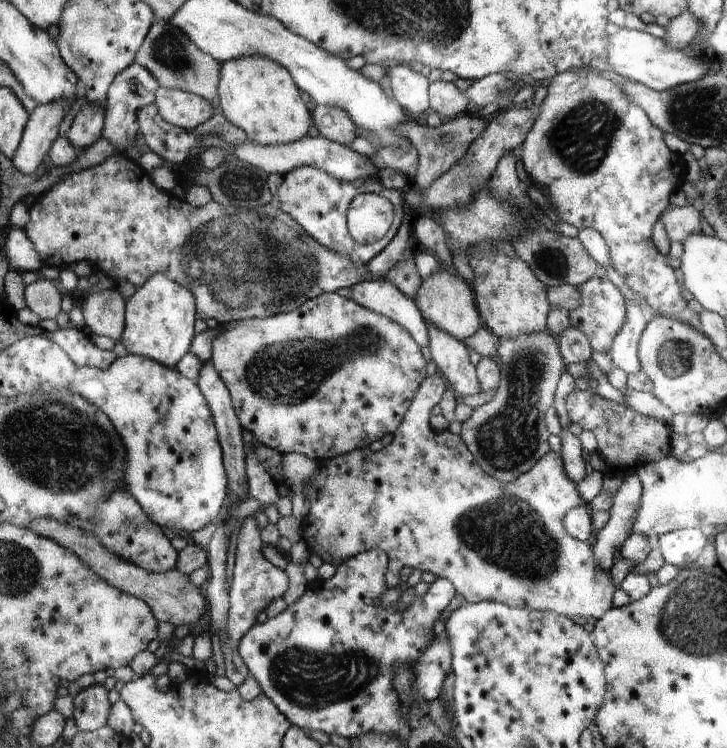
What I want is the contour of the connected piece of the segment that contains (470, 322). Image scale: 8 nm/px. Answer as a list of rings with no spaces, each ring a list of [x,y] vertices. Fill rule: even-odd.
[[[440,268],[437,273],[422,281],[418,294],[415,295],[414,302],[419,308],[423,319],[433,327],[445,330],[459,341],[472,336],[480,328],[480,317],[474,304],[476,294],[472,294],[470,286],[466,284],[461,276],[453,275]]]

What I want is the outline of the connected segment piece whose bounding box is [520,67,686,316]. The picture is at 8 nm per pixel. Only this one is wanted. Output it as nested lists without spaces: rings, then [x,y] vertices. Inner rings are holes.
[[[591,67],[560,72],[552,77],[548,95],[540,106],[541,112],[533,130],[520,146],[521,161],[530,181],[551,195],[555,216],[559,216],[562,222],[578,230],[597,230],[605,238],[611,265],[626,280],[630,290],[666,316],[682,313],[686,302],[682,300],[674,270],[664,264],[666,258],[656,250],[650,236],[654,222],[668,208],[670,194],[678,188],[680,178],[684,178],[684,162],[680,160],[680,154],[668,150],[662,140],[664,133],[653,125],[641,107],[630,102],[619,84]]]

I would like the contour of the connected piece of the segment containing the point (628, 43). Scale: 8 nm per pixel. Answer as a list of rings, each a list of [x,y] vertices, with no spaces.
[[[620,28],[618,32],[610,35],[606,61],[620,76],[645,84],[657,91],[696,82],[699,78],[704,77],[707,71],[704,56],[698,56],[691,50],[672,50],[660,37],[654,37],[647,31],[639,29]]]

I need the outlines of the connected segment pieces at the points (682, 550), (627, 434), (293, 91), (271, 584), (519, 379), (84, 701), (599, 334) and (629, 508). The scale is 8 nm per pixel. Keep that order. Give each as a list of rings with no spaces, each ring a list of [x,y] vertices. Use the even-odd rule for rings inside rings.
[[[698,527],[678,529],[658,537],[659,549],[665,562],[680,569],[696,565],[706,542],[708,540]]]
[[[576,387],[566,397],[566,410],[571,418],[571,422],[576,422],[578,426],[582,427],[582,430],[594,432],[598,443],[596,452],[604,460],[606,471],[609,468],[612,468],[612,470],[634,468],[636,462],[642,462],[642,460],[651,463],[652,461],[657,461],[662,457],[668,456],[668,452],[670,452],[670,428],[668,426],[664,426],[664,424],[660,424],[660,421],[657,421],[655,418],[640,414],[626,405],[609,401],[593,392],[592,389],[581,390]],[[606,409],[612,411],[611,417],[605,416]]]
[[[244,55],[221,63],[221,80],[217,86],[219,106],[234,126],[245,130],[248,140],[261,145],[281,145],[305,137],[310,130],[310,112],[300,98],[298,86],[286,67],[264,55]]]
[[[254,515],[244,518],[237,536],[235,566],[232,574],[232,584],[229,588],[229,615],[227,620],[228,644],[239,648],[241,638],[256,625],[256,618],[260,612],[266,610],[274,601],[282,599],[289,585],[286,571],[270,564],[262,554],[263,547],[261,529],[254,519]]]
[[[546,329],[499,338],[496,361],[501,368],[501,379],[498,388],[492,400],[474,408],[470,418],[461,423],[460,436],[465,445],[482,470],[499,481],[516,481],[551,451],[544,412],[554,404],[554,390],[564,372],[565,362],[560,364],[558,345]]]
[[[93,684],[78,692],[75,722],[79,731],[95,731],[107,724],[111,704],[102,685]]]
[[[594,276],[577,286],[577,288],[581,294],[581,303],[578,308],[569,312],[570,324],[588,337],[592,350],[608,354],[614,337],[620,332],[626,320],[624,298],[622,298],[620,290],[608,280],[607,276]]]
[[[636,472],[624,477],[613,494],[613,503],[609,510],[610,519],[602,529],[595,531],[597,538],[591,541],[593,554],[603,571],[609,572],[618,560],[618,550],[632,532],[641,496],[642,485]]]

